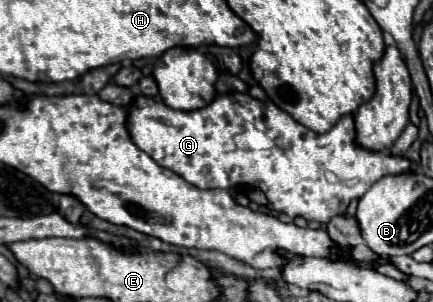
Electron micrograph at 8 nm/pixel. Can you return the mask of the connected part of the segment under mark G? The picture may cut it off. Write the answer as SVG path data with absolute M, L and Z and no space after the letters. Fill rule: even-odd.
M233 92L233 94L219 94L203 108L197 110L173 110L163 102L157 102L153 98L147 98L143 94L135 96L133 102L127 106L127 122L125 122L131 140L147 152L159 166L173 170L175 174L183 176L189 184L207 190L207 188L221 188L231 190L239 184L253 186L263 190L263 194L273 210L283 212L291 218L303 216L305 220L315 220L319 224L327 224L333 216L345 214L351 200L359 200L379 178L387 174L409 174L411 172L411 160L405 156L397 156L391 152L373 152L365 150L355 140L355 120L353 116L343 116L329 132L317 134L303 124L295 122L287 112L279 110L271 100L255 100L249 94ZM251 122L257 130L263 130L273 142L275 148L271 150L239 150L233 142L233 136L243 130L243 124Z

